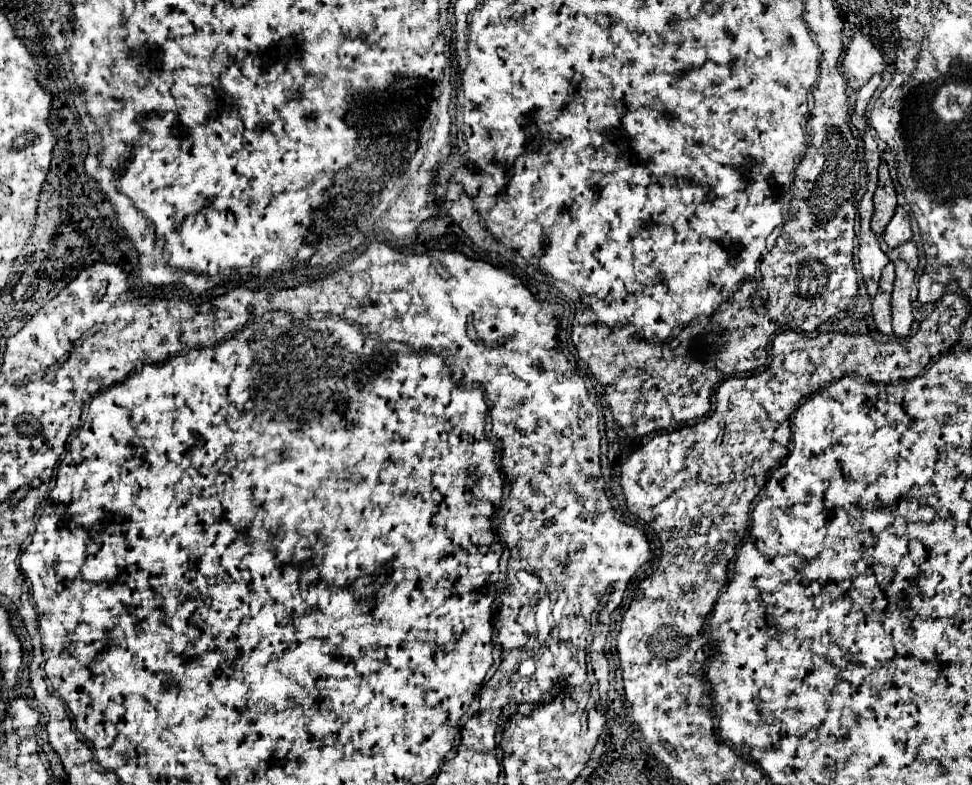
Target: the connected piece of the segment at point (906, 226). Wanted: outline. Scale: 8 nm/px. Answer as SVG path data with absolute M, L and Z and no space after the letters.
M897 207L893 219L889 221L887 229L885 229L885 235L883 235L883 241L889 245L889 247L899 247L907 241L911 241L913 237L913 231L911 231L911 221L909 221L909 215L903 207Z

